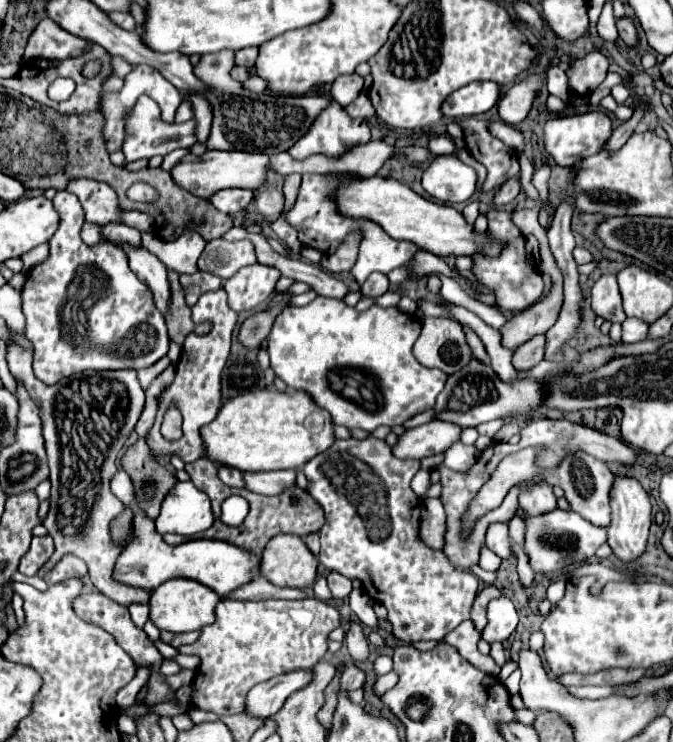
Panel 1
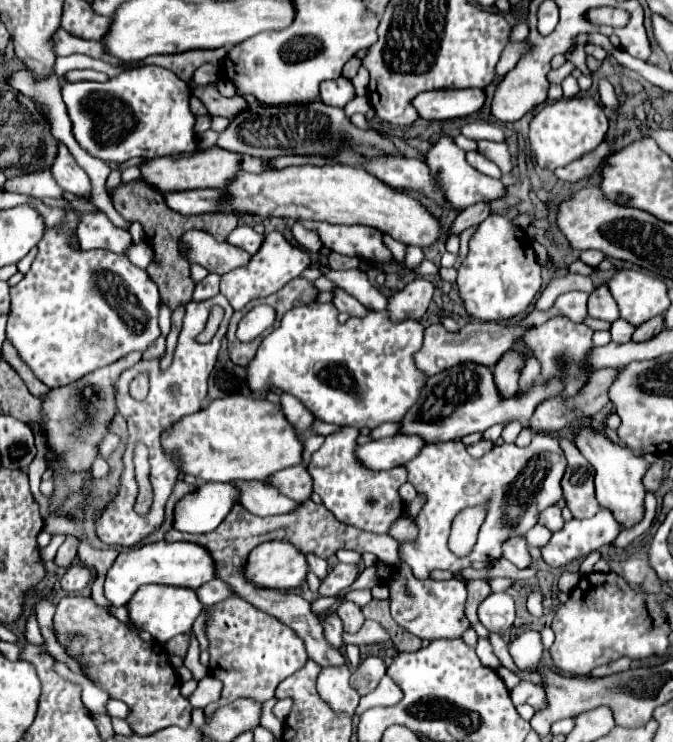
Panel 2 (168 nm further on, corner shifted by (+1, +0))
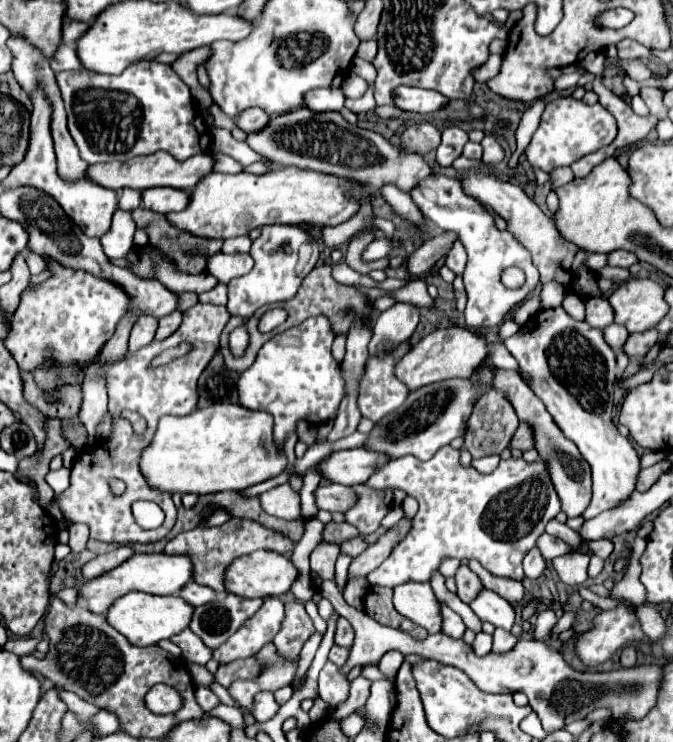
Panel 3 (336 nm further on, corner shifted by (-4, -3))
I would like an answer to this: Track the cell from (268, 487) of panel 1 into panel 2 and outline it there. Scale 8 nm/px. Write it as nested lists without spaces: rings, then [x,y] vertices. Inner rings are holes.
[[[302,464],[278,470],[266,482],[270,486],[274,486],[276,490],[282,490],[282,494],[286,494],[288,498],[292,498],[296,502],[308,500],[310,492],[312,492],[312,478]]]

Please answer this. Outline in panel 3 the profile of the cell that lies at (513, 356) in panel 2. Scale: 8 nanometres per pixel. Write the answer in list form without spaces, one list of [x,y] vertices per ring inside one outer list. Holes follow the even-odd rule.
[[[487,391],[479,397],[475,403],[475,409],[467,421],[467,433],[463,435],[463,449],[471,453],[473,459],[481,459],[487,455],[501,455],[503,449],[507,449],[507,443],[511,441],[515,429],[519,427],[519,419],[515,415],[513,405],[503,397],[501,391]]]

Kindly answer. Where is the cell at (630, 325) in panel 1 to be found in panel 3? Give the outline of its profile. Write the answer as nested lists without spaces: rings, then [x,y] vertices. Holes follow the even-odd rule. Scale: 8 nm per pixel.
[[[613,323],[613,325],[607,325],[607,329],[603,329],[603,337],[605,337],[607,345],[611,345],[611,349],[613,349],[615,353],[619,353],[621,347],[625,345],[629,333],[627,333],[627,329],[625,329],[623,325]]]

